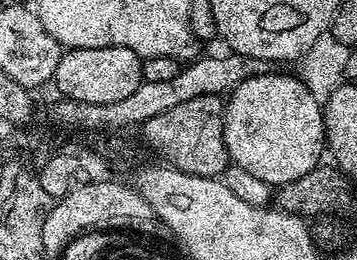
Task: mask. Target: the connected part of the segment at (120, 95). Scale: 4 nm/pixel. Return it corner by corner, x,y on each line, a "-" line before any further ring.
105,47
104,49
67,50
62,56
52,80
66,94
67,100
75,103
111,103
124,101
136,93
136,89
144,82
142,77
142,60
132,49
123,47

